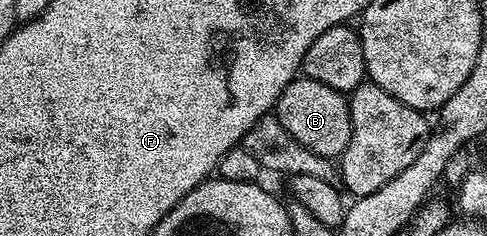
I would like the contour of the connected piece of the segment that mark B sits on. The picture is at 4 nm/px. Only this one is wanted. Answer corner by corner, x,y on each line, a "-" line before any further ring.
306,76
293,79
279,96
275,113
286,134
290,134
303,148
324,158
340,159
351,140
351,112
344,93

